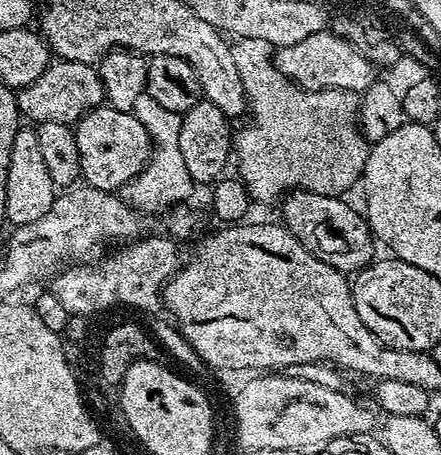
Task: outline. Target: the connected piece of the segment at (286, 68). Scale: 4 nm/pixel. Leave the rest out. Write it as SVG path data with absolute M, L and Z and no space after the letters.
M327 28L300 40L295 46L279 46L274 62L280 72L287 74L298 86L306 90L352 90L364 92L376 81L375 63L348 40Z

